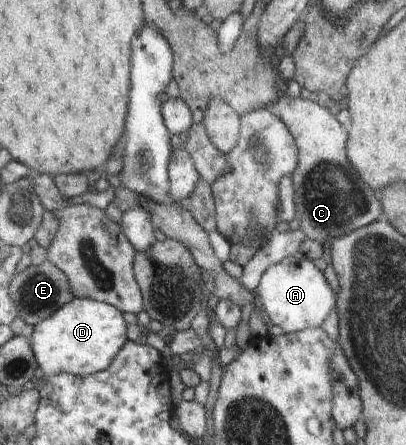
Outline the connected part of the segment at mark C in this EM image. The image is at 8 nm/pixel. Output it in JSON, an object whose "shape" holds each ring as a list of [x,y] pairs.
{"shape":[[[286,93],[266,105],[266,109],[285,121],[290,133],[297,138],[300,159],[297,168],[291,175],[293,215],[300,222],[299,229],[306,238],[324,244],[326,241],[345,236],[347,233],[383,218],[378,193],[375,193],[361,177],[358,177],[356,168],[353,167],[349,157],[346,157],[346,139],[349,139],[349,135],[346,133],[346,129],[336,121],[336,117],[332,119],[332,115],[324,107],[312,103],[312,100],[304,99],[301,96],[292,97]]]}

